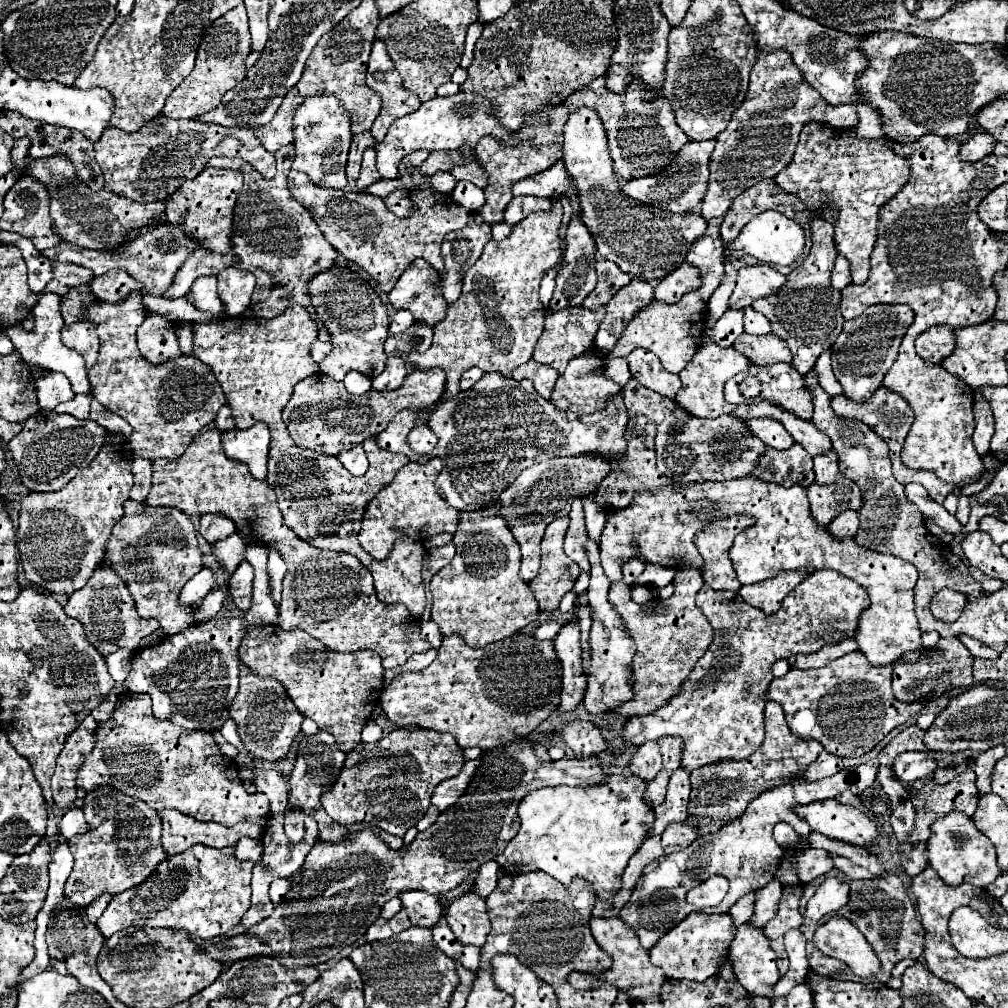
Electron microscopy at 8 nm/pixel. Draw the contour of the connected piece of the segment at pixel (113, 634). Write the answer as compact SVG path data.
M108 564L98 566L94 570L92 578L86 582L86 586L68 596L64 610L68 616L82 622L88 640L100 650L102 656L106 656L118 648L136 650L138 642L158 628L156 620L152 620L152 618L144 620L142 616L138 616L138 612L134 608L134 598L130 596L128 588L124 586L122 578L116 574L116 570Z

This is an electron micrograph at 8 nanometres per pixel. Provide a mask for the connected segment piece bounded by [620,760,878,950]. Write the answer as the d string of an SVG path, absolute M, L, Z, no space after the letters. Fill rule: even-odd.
M872 760L872 762L860 764L860 766L844 768L838 774L828 776L824 780L816 780L816 782L800 780L800 782L796 782L796 786L784 784L784 786L766 790L764 794L760 794L758 798L754 798L748 804L748 810L738 820L722 826L714 834L700 836L696 842L692 842L690 846L686 846L680 852L662 856L660 860L654 860L652 864L648 864L642 872L640 882L636 884L628 904L624 904L624 908L620 910L620 918L628 926L632 926L632 930L640 938L640 944L646 950L650 950L666 932L670 932L684 916L688 916L692 912L692 906L684 898L686 892L690 888L694 888L696 884L704 882L708 876L712 876L714 873L721 873L728 879L730 890L718 906L710 908L710 912L712 914L728 912L730 906L738 898L766 886L776 876L776 870L784 856L782 848L772 838L772 828L778 822L788 822L796 830L810 832L808 822L804 822L804 818L800 818L794 810L798 804L828 800L844 790L850 790L852 794L862 794L866 788L870 788L874 784L876 772L878 772L878 760Z

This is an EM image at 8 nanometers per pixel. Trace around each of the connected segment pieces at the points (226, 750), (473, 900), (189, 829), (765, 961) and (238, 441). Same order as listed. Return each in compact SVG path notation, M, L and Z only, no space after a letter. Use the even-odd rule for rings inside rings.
M212 730L212 736L214 736L214 740L216 740L216 744L220 746L220 750L222 750L222 754L224 756L228 756L228 758L234 758L238 752L236 752L236 748L232 746L232 744L228 744L224 738L222 738L222 734L218 732L218 730Z
M473 891L454 899L449 904L447 922L462 946L478 942L482 944L490 934L486 902Z
M162 810L162 846L168 856L180 854L194 844L206 844L214 848L224 848L236 844L242 836L260 838L262 826L258 824L236 824L232 828L220 826L216 822L196 822L178 810Z
M744 922L732 940L730 956L734 962L734 972L738 976L738 982L752 994L752 996L772 996L772 986L780 980L778 968L776 968L776 952L770 948L770 942L762 928L752 926L752 922Z
M262 422L246 430L222 432L222 448L228 458L248 464L256 480L266 480L266 460L270 448L270 430Z

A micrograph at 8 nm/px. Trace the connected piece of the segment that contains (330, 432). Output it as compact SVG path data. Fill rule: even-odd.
M412 368L412 372L404 378L404 384L400 388L388 392L368 390L368 394L358 396L348 394L342 382L336 382L334 378L316 372L294 386L294 394L282 410L282 418L298 446L334 456L344 446L362 444L372 434L382 432L400 410L422 410L436 402L444 390L444 382L446 374L440 368Z

